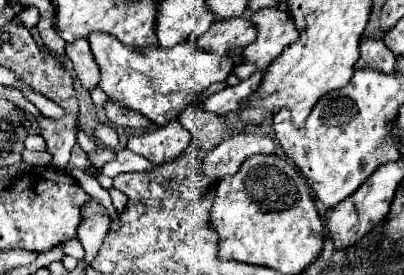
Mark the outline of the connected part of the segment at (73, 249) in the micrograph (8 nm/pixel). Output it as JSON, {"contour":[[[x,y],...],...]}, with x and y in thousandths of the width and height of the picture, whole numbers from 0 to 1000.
{"contour":[[[173,869],[168,884],[153,891],[153,905],[158,905],[158,927],[178,927],[188,942],[203,942],[208,935],[208,905],[203,905],[203,891],[198,891],[193,869]]]}

